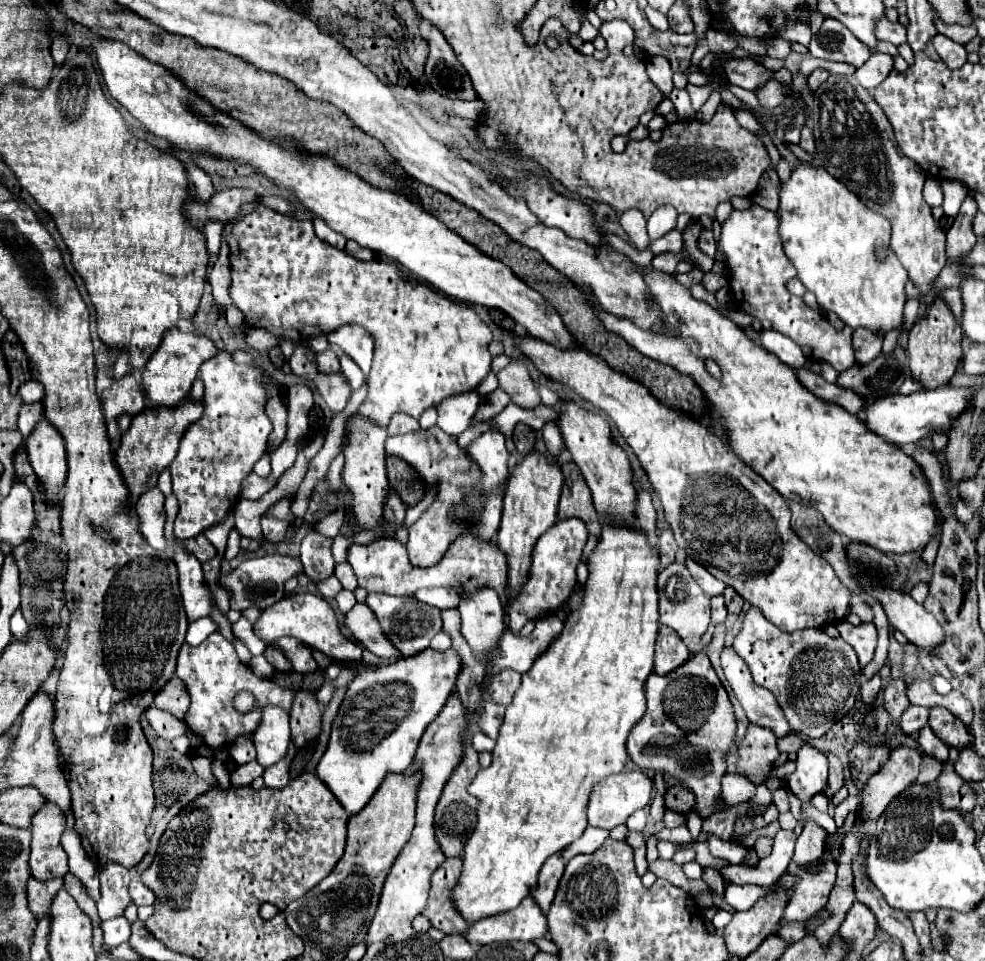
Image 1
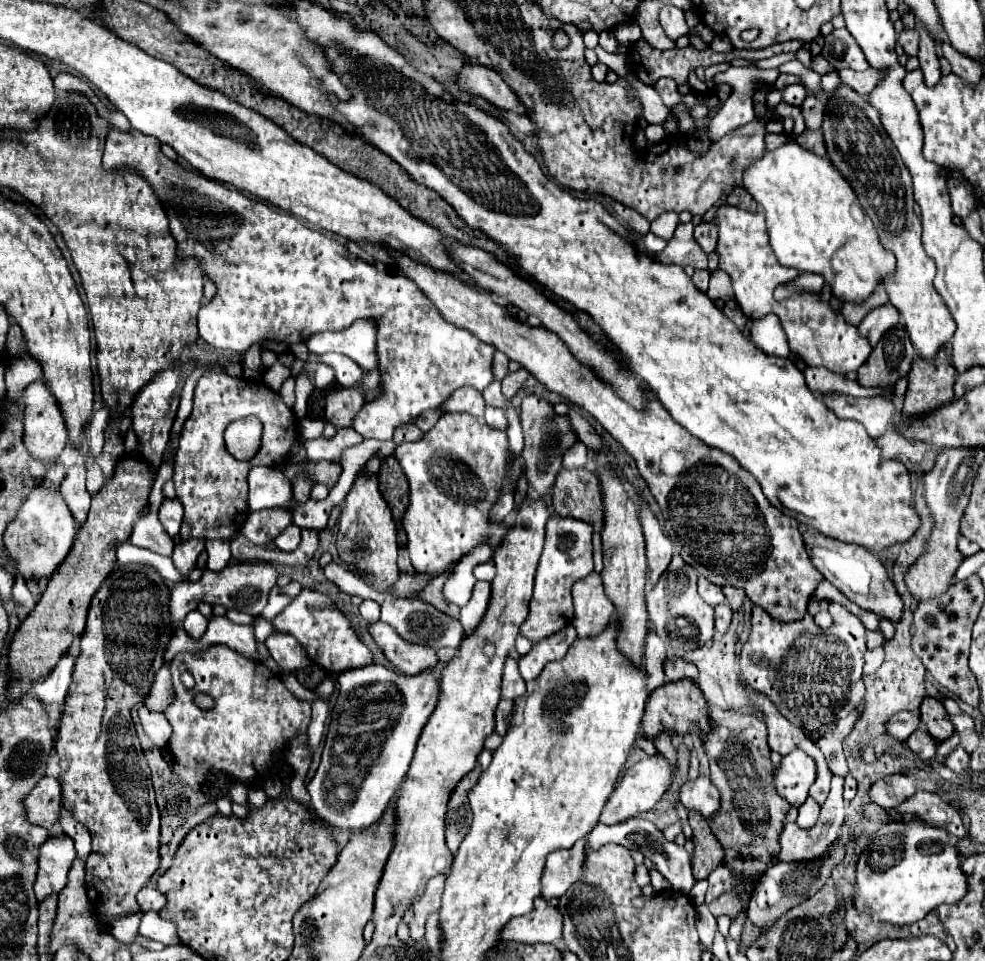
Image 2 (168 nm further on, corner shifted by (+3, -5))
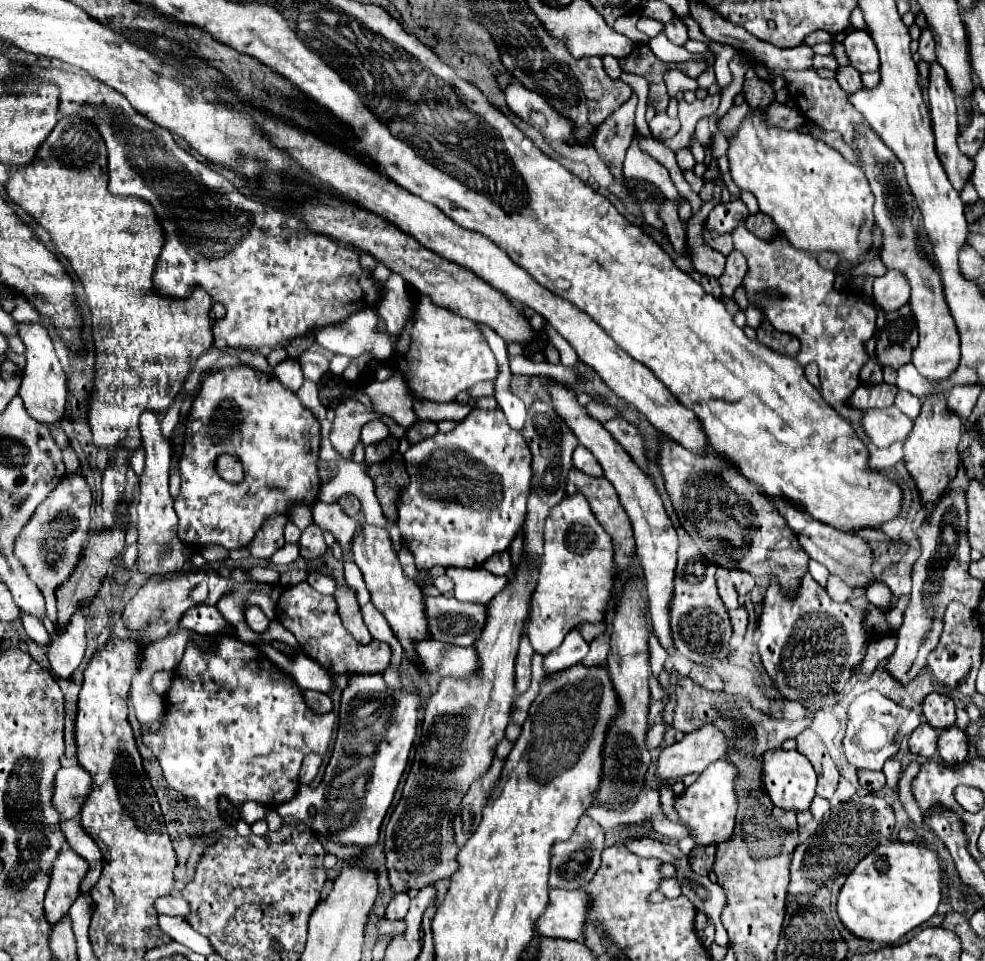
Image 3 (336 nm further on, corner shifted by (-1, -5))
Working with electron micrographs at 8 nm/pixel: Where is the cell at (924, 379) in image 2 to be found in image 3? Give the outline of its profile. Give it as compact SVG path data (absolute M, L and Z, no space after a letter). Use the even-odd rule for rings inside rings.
M929 395L923 401L921 415L915 419L915 427L909 435L909 439L903 445L903 461L911 475L911 479L917 485L921 505L927 507L929 503L937 503L945 491L947 485L955 479L959 469L959 437L961 437L961 419L947 411L945 407L945 395Z

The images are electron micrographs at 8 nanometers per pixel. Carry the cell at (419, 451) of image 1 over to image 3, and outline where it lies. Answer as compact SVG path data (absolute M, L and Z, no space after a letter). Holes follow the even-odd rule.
M475 409L467 419L459 421L457 427L449 433L437 433L433 437L429 437L429 451L419 451L419 447L407 451L405 455L409 461L407 461L407 473L409 473L409 479L411 479L411 485L403 491L403 495L399 497L397 501L397 521L395 525L399 527L401 535L403 535L403 541L405 541L405 547L413 553L413 559L415 559L415 565L419 571L425 571L425 569L431 569L435 565L441 565L441 567L481 567L491 555L495 553L501 553L501 551L507 551L511 541L515 539L515 535L521 531L523 523L525 523L525 515L527 515L527 497L529 497L529 491L531 491L531 451L529 451L529 445L525 441L525 437L521 435L521 431L515 431L509 427L505 415L501 409L495 409L495 411L483 411L483 409Z

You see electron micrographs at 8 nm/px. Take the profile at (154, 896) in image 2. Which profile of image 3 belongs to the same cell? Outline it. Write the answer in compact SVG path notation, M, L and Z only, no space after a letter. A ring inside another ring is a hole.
M173 893L173 895L167 895L167 897L157 899L157 911L161 915L187 917L191 913L191 907L189 907L189 903L179 893Z

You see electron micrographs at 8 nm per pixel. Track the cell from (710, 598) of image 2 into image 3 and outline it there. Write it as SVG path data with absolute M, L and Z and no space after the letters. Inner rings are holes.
M719 569L717 571L717 587L719 587L719 595L725 603L727 609L737 609L739 607L739 595L729 579L729 571L727 569Z

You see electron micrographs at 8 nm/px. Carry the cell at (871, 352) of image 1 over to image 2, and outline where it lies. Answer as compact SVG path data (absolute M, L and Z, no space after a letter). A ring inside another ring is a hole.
M883 305L883 307L875 307L871 309L865 319L859 323L859 333L863 337L869 339L871 347L877 345L877 341L885 335L885 331L893 329L893 325L897 325L899 319L899 311L893 305Z

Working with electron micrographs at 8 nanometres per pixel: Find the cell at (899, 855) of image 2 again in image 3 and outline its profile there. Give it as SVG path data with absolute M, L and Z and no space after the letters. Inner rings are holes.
M879 845L851 871L837 897L837 913L843 927L857 939L895 943L913 927L931 919L941 901L943 867L939 855L925 845Z

